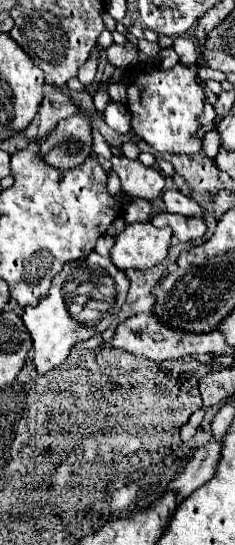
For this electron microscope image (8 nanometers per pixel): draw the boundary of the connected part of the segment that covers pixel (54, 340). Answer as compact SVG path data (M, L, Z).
M91 252L89 256L79 258L79 260L67 262L63 266L63 270L51 280L49 294L43 296L37 306L27 306L25 314L23 314L23 322L29 328L29 334L33 338L33 364L37 368L37 372L47 372L47 370L63 364L69 350L77 342L89 340L89 338L105 332L109 328L109 324L117 318L121 306L125 304L129 286L131 286L131 282L127 278L127 274L123 270L119 270L117 266L113 266L111 258L103 258L97 252Z

